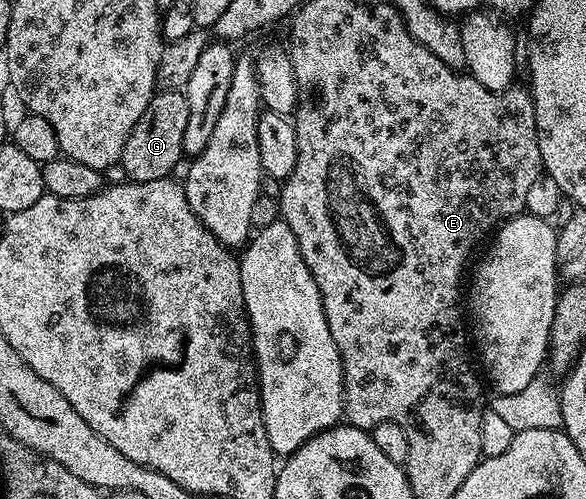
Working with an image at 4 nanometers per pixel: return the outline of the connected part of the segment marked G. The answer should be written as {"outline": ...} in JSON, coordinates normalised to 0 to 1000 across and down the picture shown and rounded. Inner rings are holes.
{"outline":[[[316,188],[273,190],[268,192],[253,234],[244,234],[235,244],[208,301],[205,335],[215,341],[213,357],[230,367],[251,367],[295,353],[297,333],[314,319],[311,285],[321,259],[324,212]]]}

